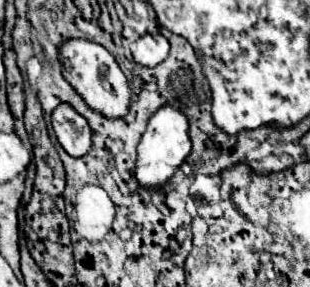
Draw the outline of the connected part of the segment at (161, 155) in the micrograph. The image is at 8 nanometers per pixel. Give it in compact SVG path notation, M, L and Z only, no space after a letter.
M165 104L151 116L145 134L141 136L141 142L137 146L135 176L143 186L155 188L173 176L173 172L181 166L181 162L189 156L189 152L191 152L189 118L181 110L177 110L177 106Z

